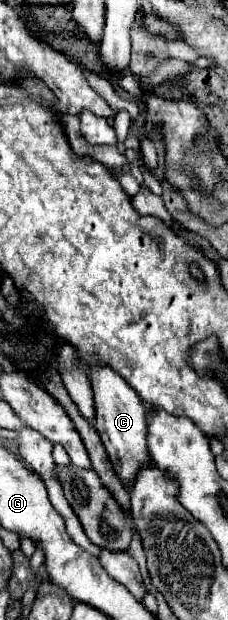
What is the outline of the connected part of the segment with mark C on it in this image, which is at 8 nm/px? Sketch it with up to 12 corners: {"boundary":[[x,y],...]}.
{"boundary":[[107,363],[89,367],[95,429],[123,485],[153,463],[139,395]]}

